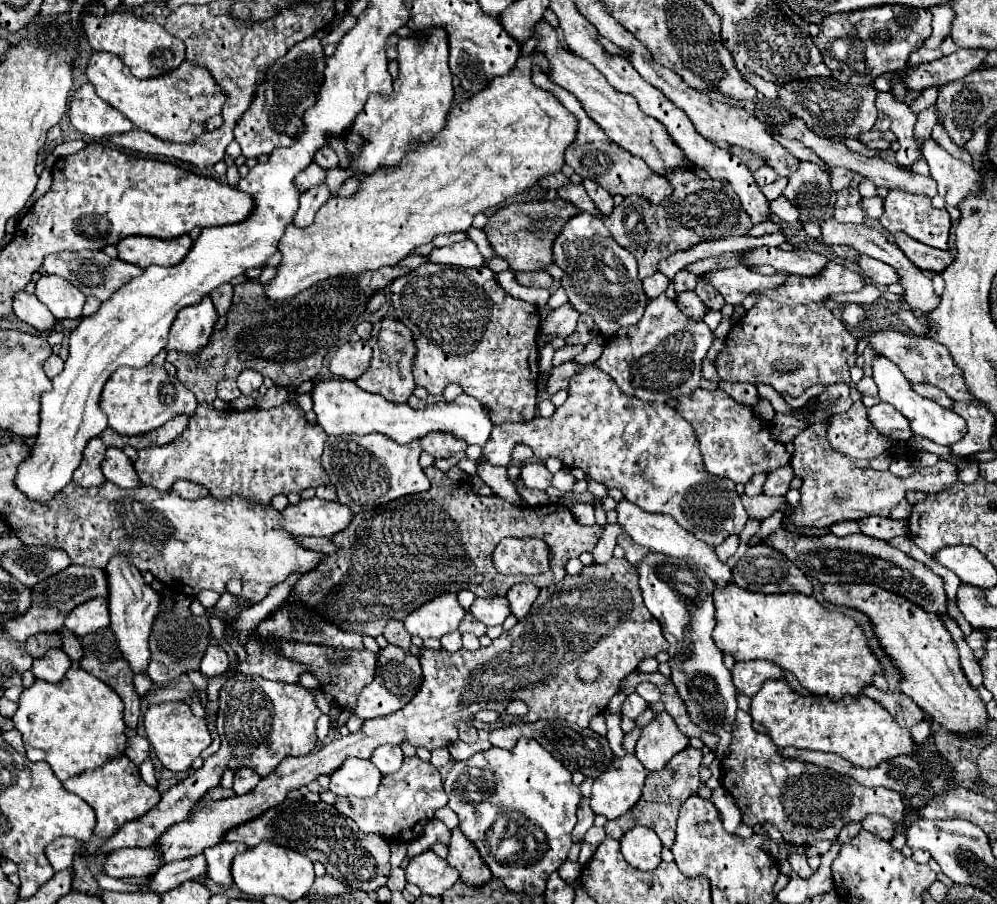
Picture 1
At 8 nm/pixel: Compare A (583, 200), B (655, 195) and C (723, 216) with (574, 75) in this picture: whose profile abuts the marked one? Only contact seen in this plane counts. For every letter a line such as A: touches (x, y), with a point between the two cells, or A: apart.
A: apart
B: touches (603, 129)
C: touches (677, 169)

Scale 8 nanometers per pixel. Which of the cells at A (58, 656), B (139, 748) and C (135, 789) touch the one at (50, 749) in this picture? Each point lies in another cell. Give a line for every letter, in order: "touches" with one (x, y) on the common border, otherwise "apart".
A: touches (54, 682)
B: touches (125, 745)
C: touches (93, 769)

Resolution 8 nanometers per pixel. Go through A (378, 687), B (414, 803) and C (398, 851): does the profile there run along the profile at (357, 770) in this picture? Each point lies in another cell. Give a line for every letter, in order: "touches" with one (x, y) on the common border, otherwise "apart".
A: apart
B: touches (364, 796)
C: apart

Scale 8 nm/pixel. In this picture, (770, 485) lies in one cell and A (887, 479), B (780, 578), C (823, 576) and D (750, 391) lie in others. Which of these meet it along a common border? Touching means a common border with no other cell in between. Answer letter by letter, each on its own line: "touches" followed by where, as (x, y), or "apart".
A: touches (792, 468)
B: apart
C: apart
D: apart

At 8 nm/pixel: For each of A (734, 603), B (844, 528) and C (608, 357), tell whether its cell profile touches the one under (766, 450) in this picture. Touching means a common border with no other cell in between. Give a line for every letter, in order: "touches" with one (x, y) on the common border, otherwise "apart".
A: apart
B: apart
C: touches (688, 394)

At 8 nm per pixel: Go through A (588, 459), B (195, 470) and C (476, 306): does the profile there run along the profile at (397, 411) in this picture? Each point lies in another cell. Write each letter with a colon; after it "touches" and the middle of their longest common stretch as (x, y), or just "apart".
A: touches (488, 436)
B: touches (322, 428)
C: touches (483, 404)

